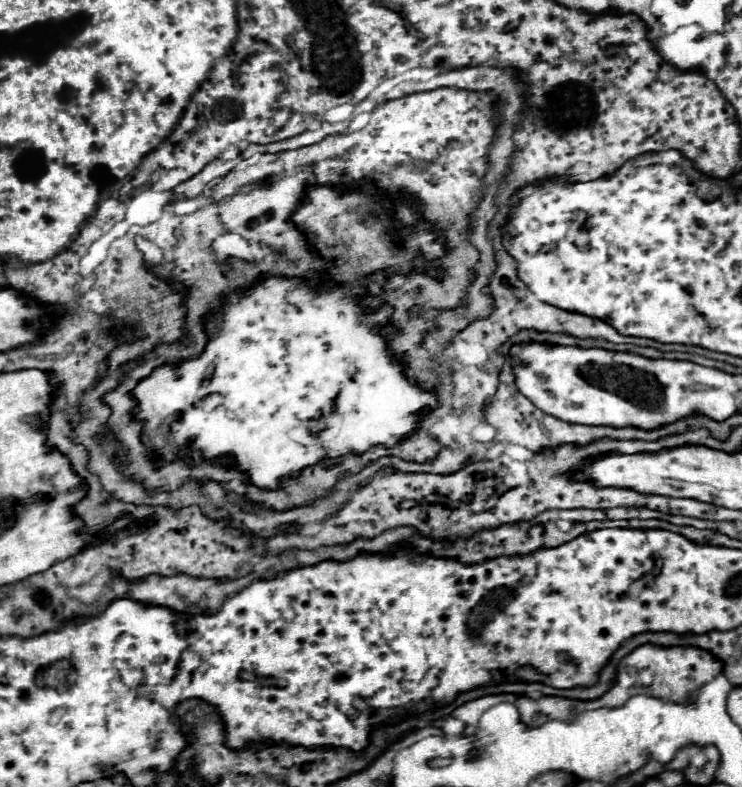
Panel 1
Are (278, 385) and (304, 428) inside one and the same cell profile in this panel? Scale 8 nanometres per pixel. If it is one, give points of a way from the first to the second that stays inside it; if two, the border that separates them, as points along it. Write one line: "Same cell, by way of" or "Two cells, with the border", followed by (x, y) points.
Same cell, by way of (293, 422)

